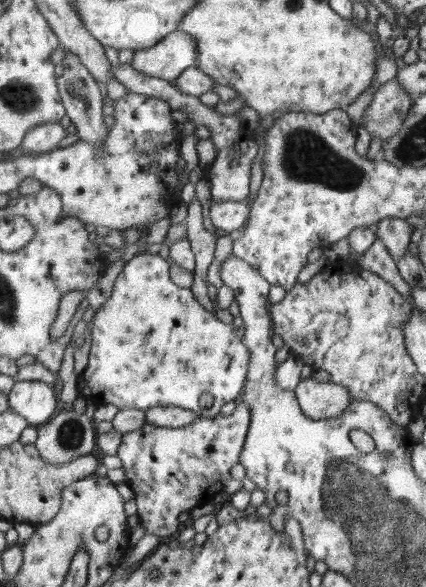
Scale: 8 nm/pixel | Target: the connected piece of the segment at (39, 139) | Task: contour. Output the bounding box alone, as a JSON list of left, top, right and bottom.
[22,122,66,155]

